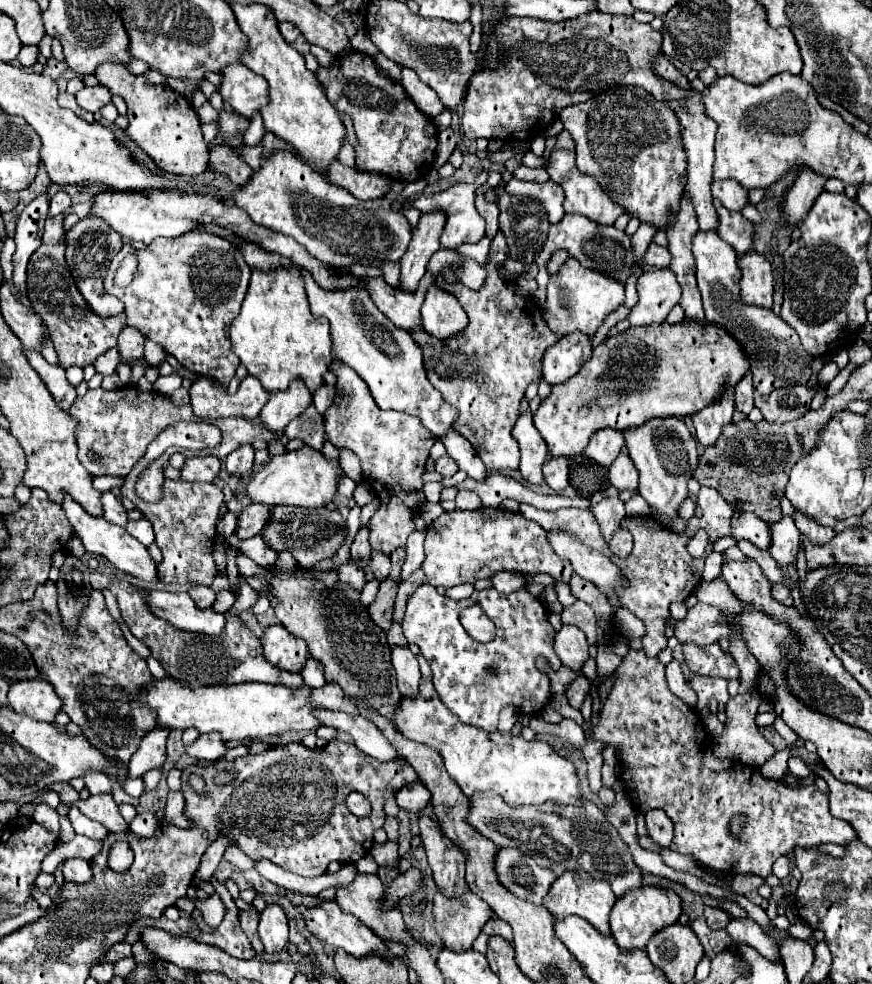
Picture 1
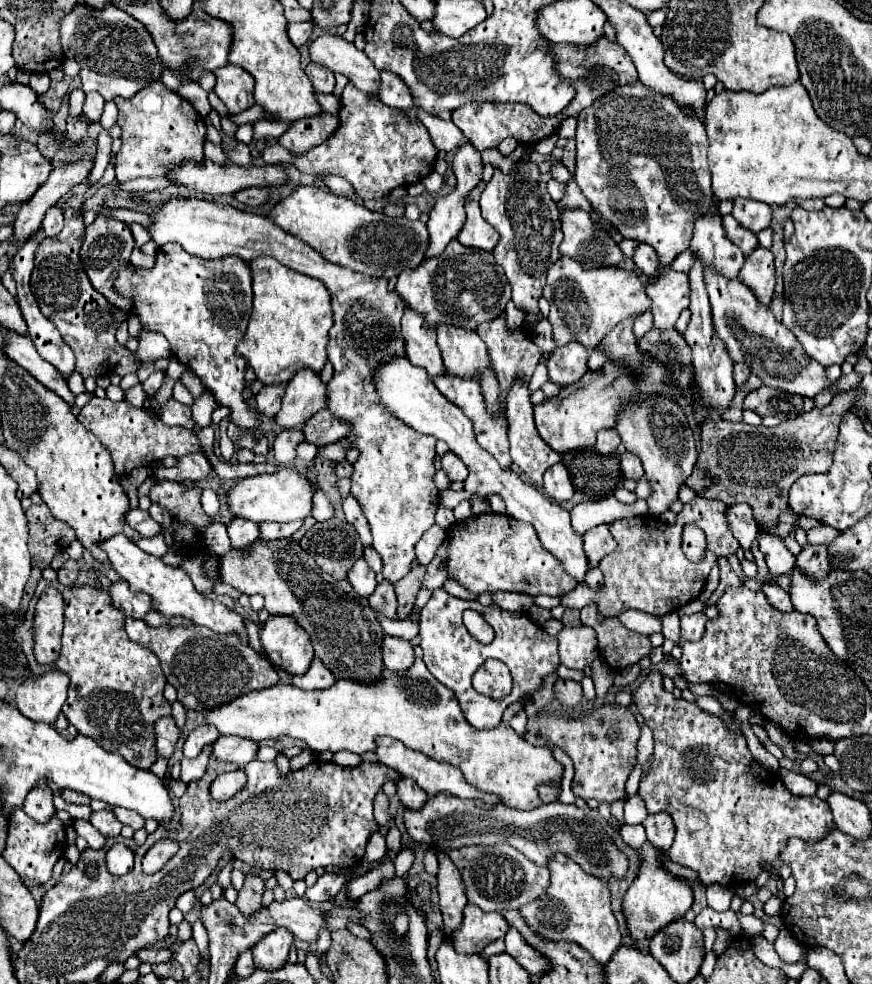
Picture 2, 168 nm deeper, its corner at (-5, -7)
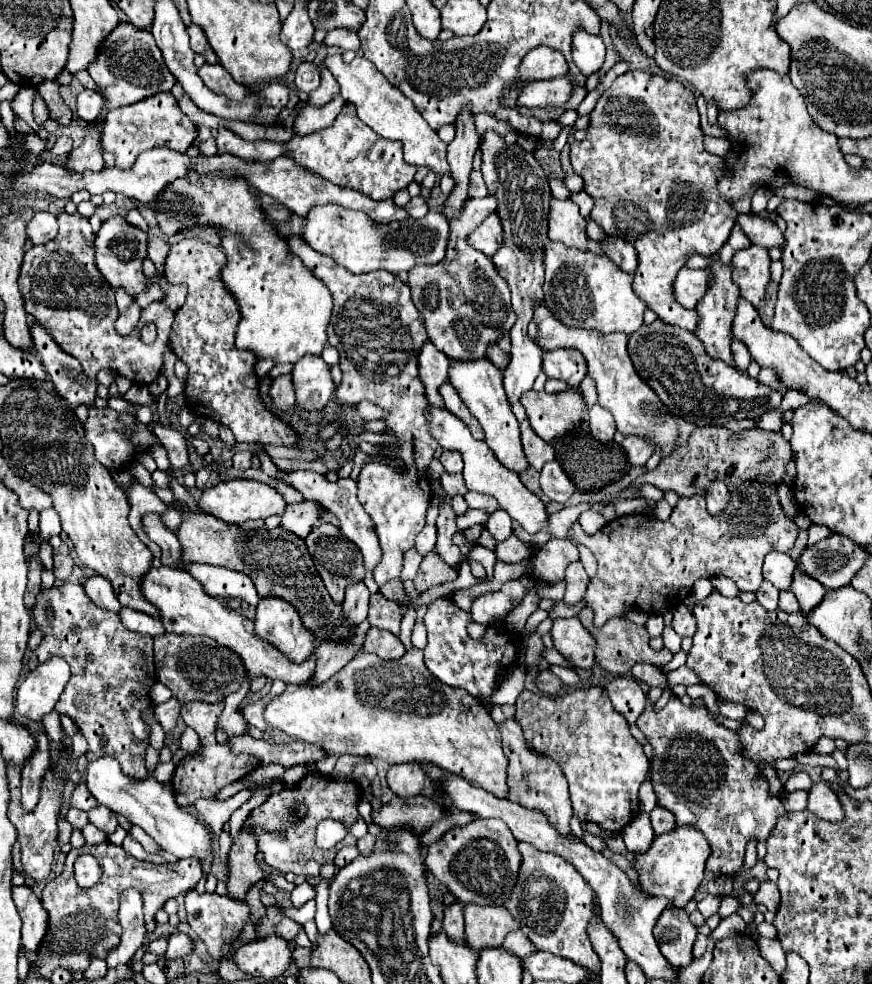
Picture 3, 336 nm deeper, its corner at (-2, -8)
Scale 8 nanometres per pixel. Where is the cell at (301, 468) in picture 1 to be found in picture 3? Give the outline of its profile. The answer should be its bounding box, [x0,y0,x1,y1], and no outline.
[199,480,285,524]

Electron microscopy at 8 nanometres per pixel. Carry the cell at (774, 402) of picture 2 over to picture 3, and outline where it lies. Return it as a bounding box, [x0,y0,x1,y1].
[627,320,783,426]

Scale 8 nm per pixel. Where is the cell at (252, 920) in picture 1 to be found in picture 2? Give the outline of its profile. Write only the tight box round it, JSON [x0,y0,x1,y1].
[236,875,264,917]

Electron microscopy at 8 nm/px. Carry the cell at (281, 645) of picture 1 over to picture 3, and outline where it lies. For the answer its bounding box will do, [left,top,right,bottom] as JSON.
[255,596,315,662]

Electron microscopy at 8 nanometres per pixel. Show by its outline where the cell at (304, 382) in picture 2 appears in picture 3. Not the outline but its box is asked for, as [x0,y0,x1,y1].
[293,356,335,410]

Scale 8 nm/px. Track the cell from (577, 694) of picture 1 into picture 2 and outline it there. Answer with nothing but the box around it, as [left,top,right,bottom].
[554,679,582,707]

